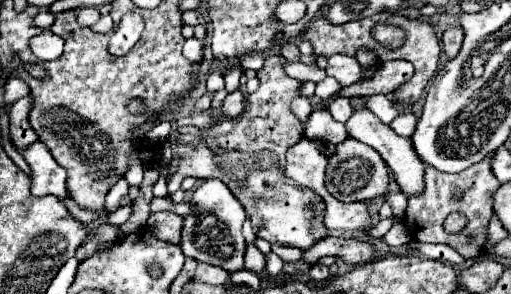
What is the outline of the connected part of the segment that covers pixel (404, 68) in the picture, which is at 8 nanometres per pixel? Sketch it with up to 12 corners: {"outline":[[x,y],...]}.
{"outline":[[388,60],[372,78],[344,86],[322,102],[340,96],[392,94],[414,74],[406,60]]}

